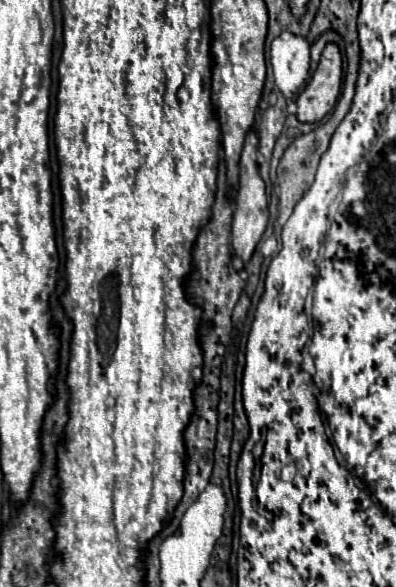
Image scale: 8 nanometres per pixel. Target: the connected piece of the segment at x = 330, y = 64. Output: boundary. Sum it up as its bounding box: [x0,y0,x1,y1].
[297,43,343,123]

